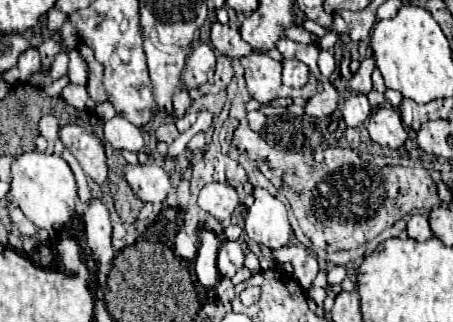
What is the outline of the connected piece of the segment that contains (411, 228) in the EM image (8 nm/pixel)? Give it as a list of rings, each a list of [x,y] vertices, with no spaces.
[[[412,215],[406,225],[406,235],[416,241],[426,241],[432,237],[432,229],[428,225],[428,219],[424,215]]]

